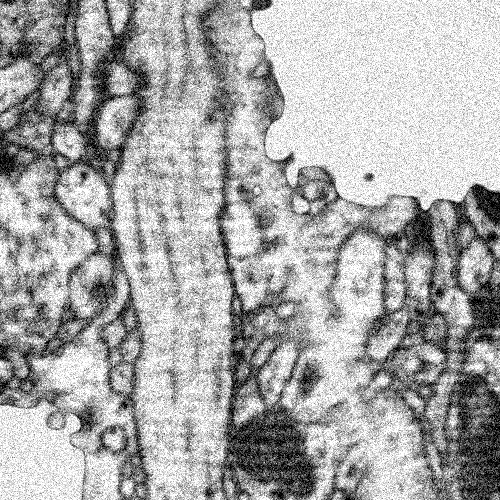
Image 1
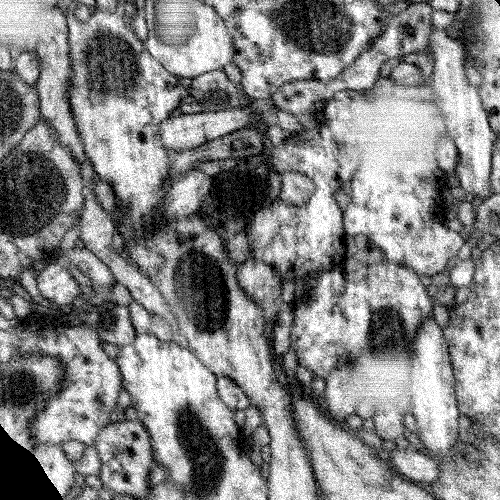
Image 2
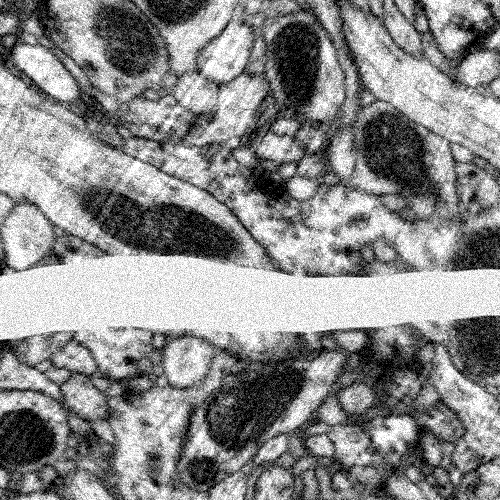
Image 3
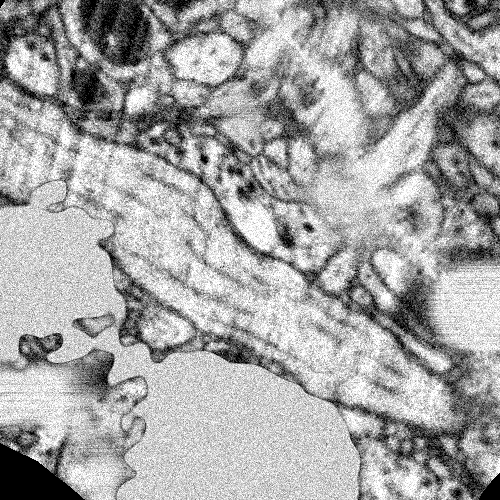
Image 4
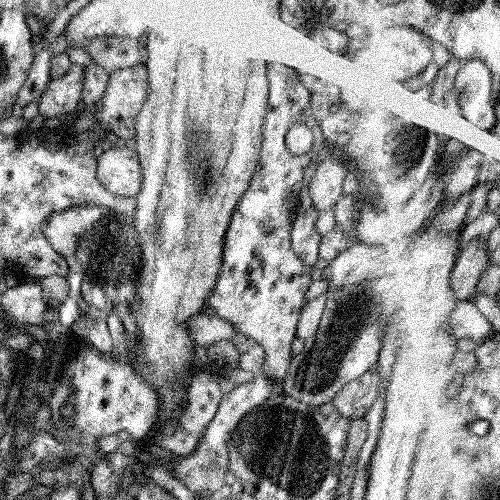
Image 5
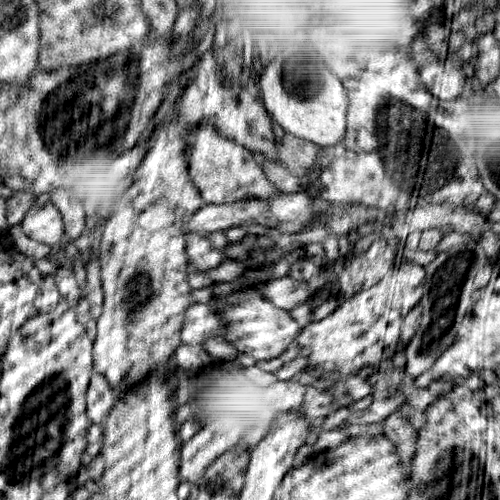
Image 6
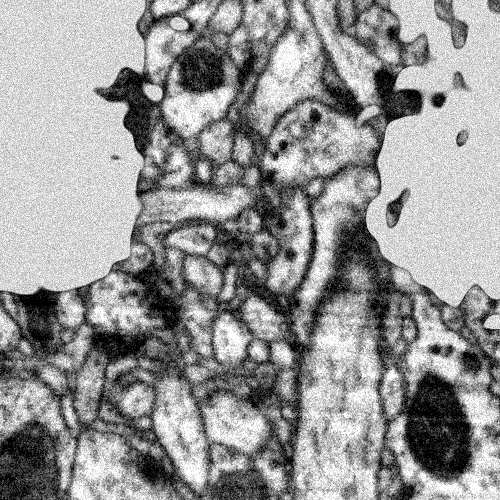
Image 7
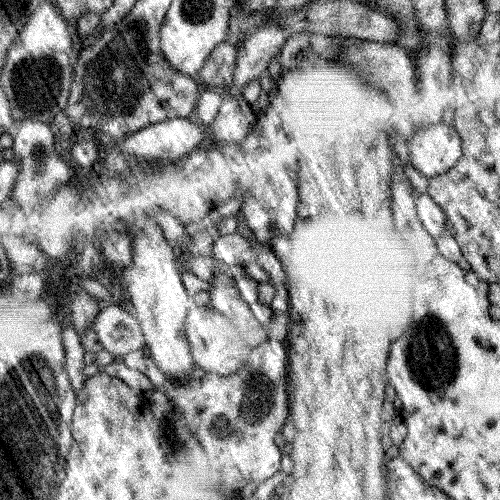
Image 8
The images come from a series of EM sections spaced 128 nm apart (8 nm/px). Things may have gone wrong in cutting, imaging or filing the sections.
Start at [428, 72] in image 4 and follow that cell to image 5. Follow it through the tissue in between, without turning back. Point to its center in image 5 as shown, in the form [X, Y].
[472, 263]

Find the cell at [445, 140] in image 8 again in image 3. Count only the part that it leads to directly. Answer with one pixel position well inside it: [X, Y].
[186, 360]

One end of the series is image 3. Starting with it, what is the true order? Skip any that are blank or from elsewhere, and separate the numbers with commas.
3, 5, 4, 1, 8, 7, 6, 2

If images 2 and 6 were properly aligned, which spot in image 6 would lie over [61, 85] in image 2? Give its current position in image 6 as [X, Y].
[185, 42]

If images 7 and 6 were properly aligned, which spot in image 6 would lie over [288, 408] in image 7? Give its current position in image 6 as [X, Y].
[192, 399]

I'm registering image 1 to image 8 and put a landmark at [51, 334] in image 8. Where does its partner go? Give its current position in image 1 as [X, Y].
[460, 364]

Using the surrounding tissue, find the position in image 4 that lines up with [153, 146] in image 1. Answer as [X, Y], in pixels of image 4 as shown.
[154, 242]

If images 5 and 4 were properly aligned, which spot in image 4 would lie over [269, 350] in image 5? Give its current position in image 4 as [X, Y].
[372, 259]

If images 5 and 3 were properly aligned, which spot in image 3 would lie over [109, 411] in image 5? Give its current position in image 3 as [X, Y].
[393, 471]

